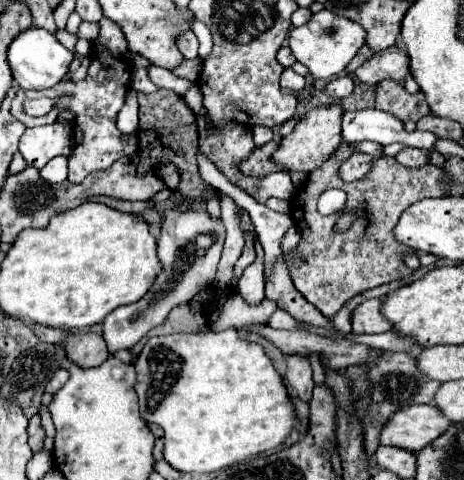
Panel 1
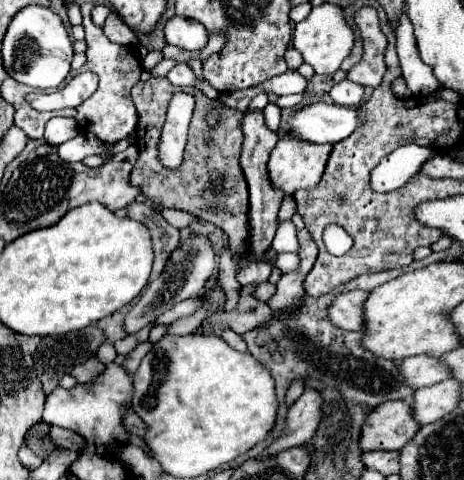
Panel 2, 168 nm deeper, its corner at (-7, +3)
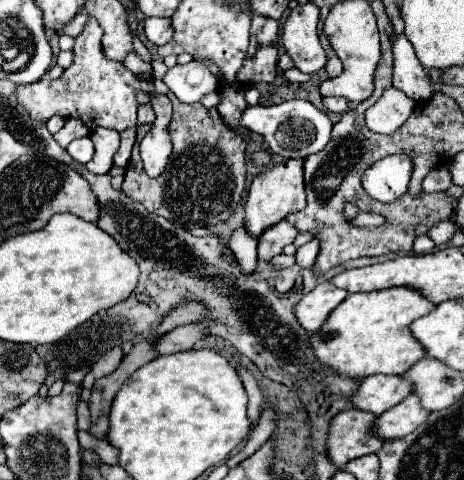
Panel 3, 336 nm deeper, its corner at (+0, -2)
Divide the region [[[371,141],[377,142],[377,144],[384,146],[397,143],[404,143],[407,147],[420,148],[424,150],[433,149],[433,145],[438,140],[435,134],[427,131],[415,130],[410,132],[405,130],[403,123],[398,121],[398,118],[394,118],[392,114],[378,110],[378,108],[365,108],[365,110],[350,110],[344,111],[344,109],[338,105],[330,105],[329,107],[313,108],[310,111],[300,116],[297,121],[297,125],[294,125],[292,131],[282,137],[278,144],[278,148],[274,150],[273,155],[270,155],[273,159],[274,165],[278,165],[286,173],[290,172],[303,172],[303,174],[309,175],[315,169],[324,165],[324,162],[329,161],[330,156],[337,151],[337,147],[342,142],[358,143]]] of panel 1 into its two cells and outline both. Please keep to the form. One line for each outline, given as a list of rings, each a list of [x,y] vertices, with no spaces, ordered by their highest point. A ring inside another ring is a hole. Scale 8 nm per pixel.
[[[338,105],[313,108],[304,113],[298,118],[297,125],[294,125],[292,131],[282,137],[273,155],[270,155],[274,165],[278,165],[286,173],[303,172],[307,175],[320,168],[324,162],[329,161],[330,156],[337,151],[337,147],[344,142],[340,130],[342,114],[344,109]]]
[[[378,108],[344,111],[340,130],[344,142],[358,143],[369,140],[383,147],[398,142],[407,147],[430,151],[438,140],[432,132],[415,130],[409,133],[398,118]]]

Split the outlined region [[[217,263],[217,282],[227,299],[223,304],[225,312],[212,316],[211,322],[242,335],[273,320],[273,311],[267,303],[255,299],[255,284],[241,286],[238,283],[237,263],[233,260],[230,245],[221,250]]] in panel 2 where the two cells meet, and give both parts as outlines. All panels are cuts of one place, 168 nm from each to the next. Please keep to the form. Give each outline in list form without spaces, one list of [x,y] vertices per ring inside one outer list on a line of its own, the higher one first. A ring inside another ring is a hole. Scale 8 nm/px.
[[[226,245],[220,252],[217,259],[217,282],[219,287],[225,291],[227,299],[223,304],[225,312],[233,312],[241,296],[241,285],[237,281],[237,263],[233,260],[230,245]]]
[[[255,284],[242,286],[241,289],[239,303],[233,312],[223,312],[211,317],[212,323],[231,328],[240,335],[261,328],[273,320],[273,311],[267,303],[255,299]]]

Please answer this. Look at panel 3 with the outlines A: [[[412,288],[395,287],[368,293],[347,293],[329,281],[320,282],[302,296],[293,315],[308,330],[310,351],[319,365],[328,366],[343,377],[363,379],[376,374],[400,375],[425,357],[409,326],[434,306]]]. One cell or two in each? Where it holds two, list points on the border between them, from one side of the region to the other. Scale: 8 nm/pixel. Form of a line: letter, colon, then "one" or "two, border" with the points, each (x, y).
A: two, border (348, 293), (316, 330), (308, 331)

